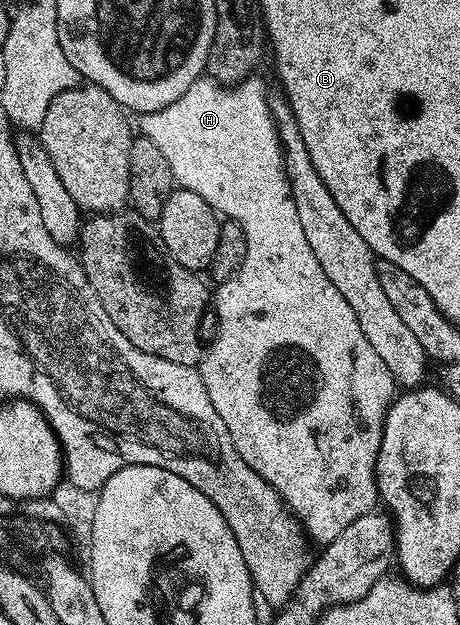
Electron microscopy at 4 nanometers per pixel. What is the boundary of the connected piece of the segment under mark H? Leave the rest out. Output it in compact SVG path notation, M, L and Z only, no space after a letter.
M252 74L243 77L234 86L224 86L217 80L210 78L200 78L177 98L177 102L169 102L156 112L145 112L138 117L138 131L149 142L154 142L165 154L165 162L169 162L172 181L178 187L185 190L193 190L193 194L201 194L205 202L216 212L222 214L226 219L236 220L245 230L245 242L247 243L247 253L245 262L230 280L222 281L219 288L213 292L213 312L219 319L219 337L204 351L201 363L197 371L199 377L205 382L205 390L209 394L209 402L213 402L213 410L221 414L221 422L225 422L229 430L229 438L233 438L233 446L237 446L237 454L245 458L245 462L265 482L277 490L277 494L283 499L283 503L291 509L296 520L303 525L304 532L316 545L322 546L328 544L345 526L357 522L364 514L372 511L379 500L379 491L375 485L375 467L377 466L377 454L381 450L381 434L383 433L383 420L387 417L387 407L390 406L393 397L397 392L397 385L389 374L385 362L381 362L381 357L377 355L377 350L369 346L369 338L361 331L361 326L357 323L357 314L353 314L353 306L345 302L345 298L325 278L325 270L321 270L321 262L317 262L317 254L305 242L305 230L301 230L301 222L297 218L297 206L291 197L291 187L287 181L287 171L283 165L283 147L279 141L279 129L271 116L269 102L267 101L269 89L263 85L263 80L259 74Z

